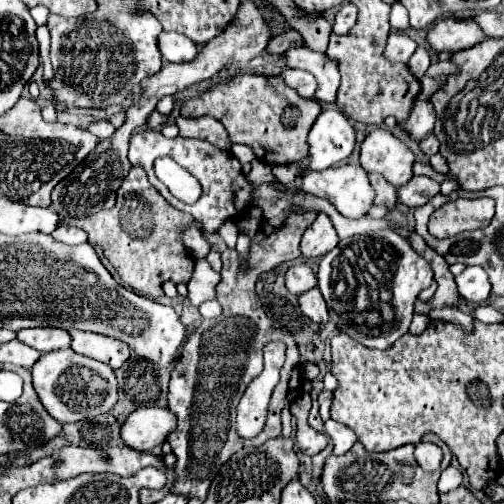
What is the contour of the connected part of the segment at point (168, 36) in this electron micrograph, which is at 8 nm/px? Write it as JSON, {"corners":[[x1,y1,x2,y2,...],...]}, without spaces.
{"corners":[[165,31,159,33,157,45,163,61,171,61,171,63,185,63,197,55,195,43,179,33,165,33]]}

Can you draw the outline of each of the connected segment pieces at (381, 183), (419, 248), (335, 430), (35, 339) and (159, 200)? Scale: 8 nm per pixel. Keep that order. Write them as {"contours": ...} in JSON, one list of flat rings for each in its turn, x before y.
{"contours":[[[369,173,369,183,371,187,375,189,375,205,385,205,385,207,391,207,397,205,397,199,395,199,395,187,389,185,389,181,385,177,381,177,379,173]],[[411,233,411,247,425,259,429,261,433,273,435,273,435,281,439,283,439,289,435,293,435,297,429,303,415,303,415,311,417,313,429,313,431,309,439,309,439,307,455,307,459,301,459,293,457,293,457,285,455,285,455,277,449,271,449,265,445,263,445,259,429,249,429,245,425,245,425,241,421,241,421,237,417,237,415,233]],[[333,419,325,421,325,429,327,429,327,433,331,435,331,439,335,443,333,455,345,455,355,445,355,441,357,441,353,429,349,429,347,425,341,425,341,423,333,421]],[[21,329,17,331,17,339,41,353,71,345,71,337,63,329]],[[131,167,129,175,117,191,117,203,111,211,103,211,93,217,65,219,63,223,87,231,89,243,103,249,103,255,111,261,127,289,143,297,157,299,163,297,163,281,171,279,175,283,189,283,195,269,195,261,187,257,179,237,181,225,173,221,171,211,173,207,147,181,143,167]]]}

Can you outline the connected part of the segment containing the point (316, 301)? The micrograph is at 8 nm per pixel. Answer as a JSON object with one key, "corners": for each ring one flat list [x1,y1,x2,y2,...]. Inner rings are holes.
{"corners":[[313,287,307,293,299,295,299,307,315,323,325,323,329,319,325,299,321,297,321,291,317,287]]}

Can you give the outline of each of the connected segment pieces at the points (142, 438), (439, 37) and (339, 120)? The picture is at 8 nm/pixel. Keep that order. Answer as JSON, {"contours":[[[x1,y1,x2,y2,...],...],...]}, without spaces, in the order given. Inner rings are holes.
{"contours":[[[139,407,121,425,121,439,137,451,153,451,175,427,175,415,161,407]],[[439,19,435,25,429,27,427,31,427,43,431,45,433,51,441,53,457,53,463,49,469,49,473,45,477,45,479,41,483,41,483,31,479,29,479,25,475,25,475,21,471,19]],[[323,111,311,127,309,163,299,173,303,177,309,171,323,171,339,161,347,159,355,149,355,129,341,111]]]}

